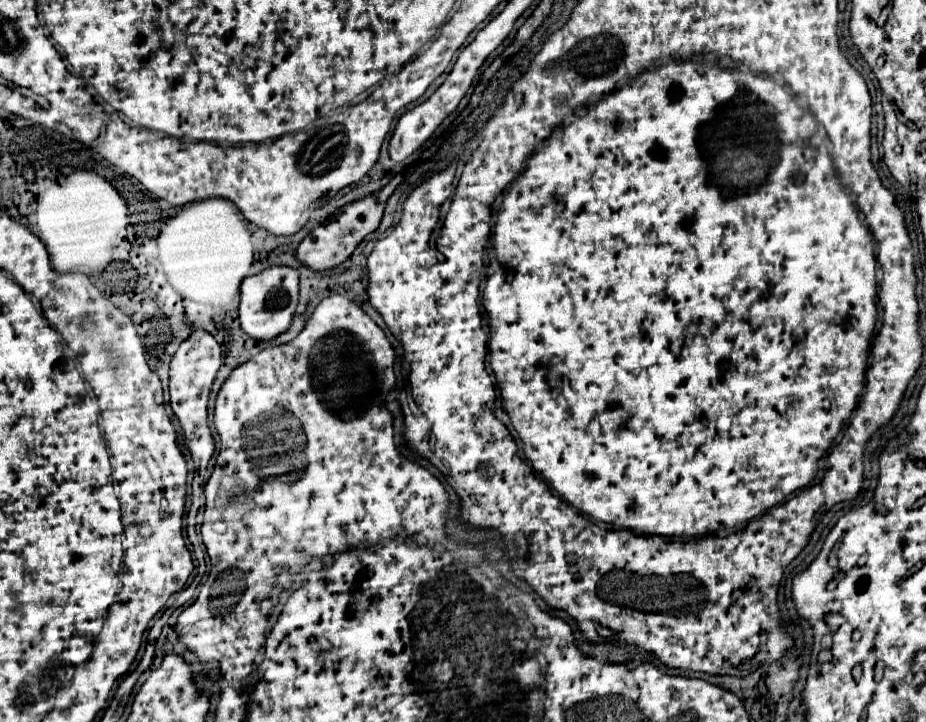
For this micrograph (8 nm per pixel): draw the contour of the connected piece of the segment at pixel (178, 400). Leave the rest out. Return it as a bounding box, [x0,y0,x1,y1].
[170,329,222,473]

